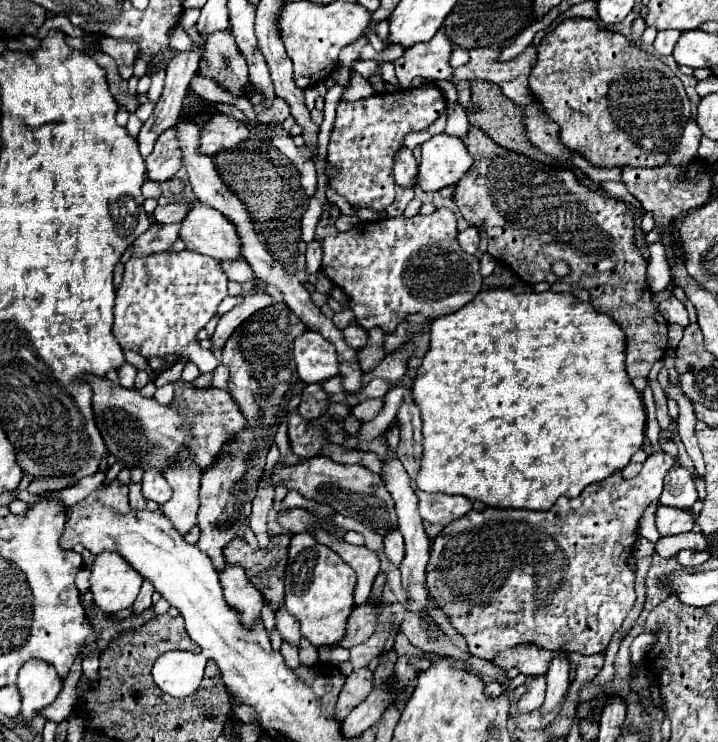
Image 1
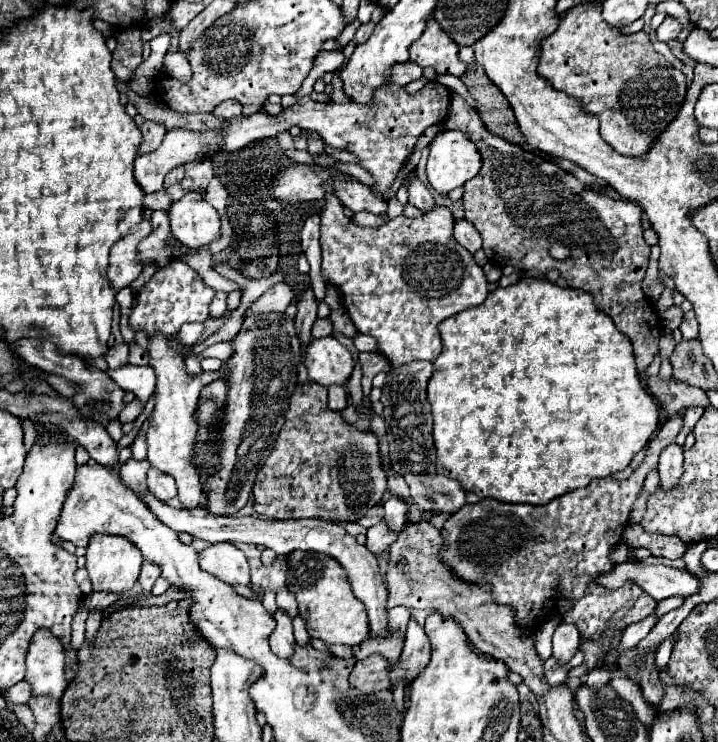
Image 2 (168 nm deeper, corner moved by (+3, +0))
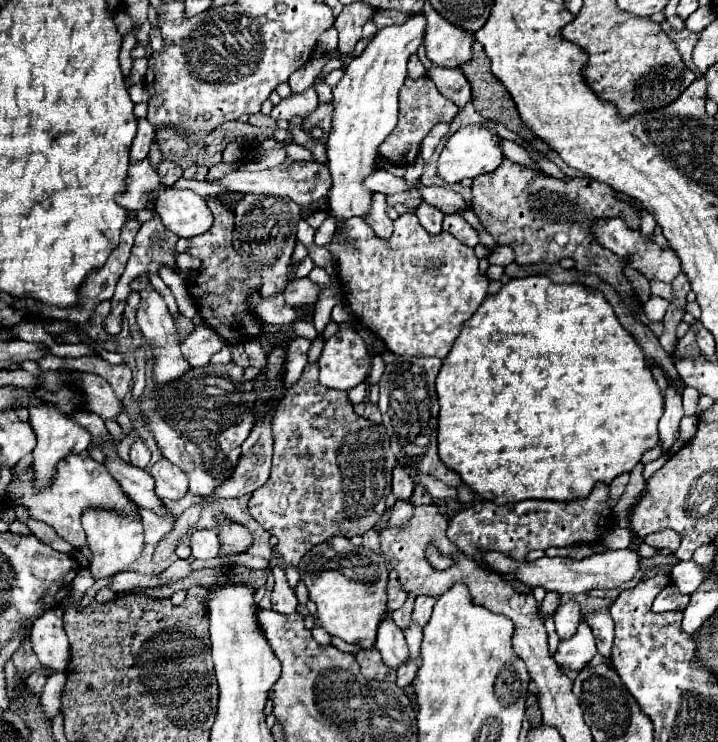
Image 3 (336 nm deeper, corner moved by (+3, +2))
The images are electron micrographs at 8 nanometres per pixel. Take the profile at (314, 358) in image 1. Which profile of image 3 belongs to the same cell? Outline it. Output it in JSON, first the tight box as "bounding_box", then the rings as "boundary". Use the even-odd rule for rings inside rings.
{"bounding_box":[317,330,371,390],"boundary":[[[341,330],[325,340],[317,364],[321,386],[349,390],[367,378],[371,356],[363,338],[355,330]]]}

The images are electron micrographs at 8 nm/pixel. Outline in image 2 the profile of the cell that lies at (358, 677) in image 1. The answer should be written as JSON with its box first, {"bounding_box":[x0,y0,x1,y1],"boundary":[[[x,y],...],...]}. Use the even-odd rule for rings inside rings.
{"bounding_box":[349,654,391,692],"boundary":[[[371,654],[355,664],[349,682],[361,692],[377,692],[389,688],[389,672],[391,664],[381,654]]]}

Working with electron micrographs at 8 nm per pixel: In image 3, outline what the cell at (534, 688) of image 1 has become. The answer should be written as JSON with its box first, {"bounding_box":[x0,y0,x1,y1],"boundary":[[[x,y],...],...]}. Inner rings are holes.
{"bounding_box":[553,622,597,672],"boundary":[[[581,622],[573,638],[559,642],[553,658],[563,670],[579,672],[587,666],[587,662],[595,654],[597,654],[597,650],[595,650],[595,638],[591,634],[591,628],[585,622]]]}

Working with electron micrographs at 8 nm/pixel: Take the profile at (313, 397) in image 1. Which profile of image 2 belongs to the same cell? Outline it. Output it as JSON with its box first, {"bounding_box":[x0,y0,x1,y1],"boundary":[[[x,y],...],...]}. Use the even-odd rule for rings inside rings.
{"bounding_box":[329,386,349,410],"boundary":[[[331,386],[329,388],[329,408],[343,410],[349,404],[349,396],[345,386]]]}

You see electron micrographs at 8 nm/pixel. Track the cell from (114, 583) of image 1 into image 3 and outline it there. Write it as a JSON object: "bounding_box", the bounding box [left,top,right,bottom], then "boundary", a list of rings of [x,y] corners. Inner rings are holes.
{"bounding_box":[81,510,143,580],"boundary":[[[87,510],[81,518],[83,528],[87,532],[87,546],[91,550],[89,572],[95,580],[111,578],[117,572],[131,570],[143,552],[143,526],[141,518],[121,516],[109,510]]]}

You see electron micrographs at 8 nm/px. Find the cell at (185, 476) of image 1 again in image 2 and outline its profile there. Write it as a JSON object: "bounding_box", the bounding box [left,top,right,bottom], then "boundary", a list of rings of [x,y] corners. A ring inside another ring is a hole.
{"bounding_box":[147,334,229,508],"boundary":[[[155,334],[149,338],[149,366],[155,370],[157,376],[157,386],[155,386],[155,408],[149,414],[149,430],[147,430],[147,446],[149,446],[149,456],[147,460],[151,462],[153,468],[167,472],[175,478],[177,488],[179,488],[179,500],[183,508],[195,508],[197,500],[201,498],[201,478],[197,476],[197,468],[189,468],[189,456],[193,456],[193,436],[197,434],[197,416],[195,416],[195,406],[199,392],[205,384],[211,384],[215,380],[227,377],[229,371],[222,367],[215,372],[203,371],[199,376],[191,376],[185,368],[183,354],[177,352],[169,344],[169,336],[159,336]]]}

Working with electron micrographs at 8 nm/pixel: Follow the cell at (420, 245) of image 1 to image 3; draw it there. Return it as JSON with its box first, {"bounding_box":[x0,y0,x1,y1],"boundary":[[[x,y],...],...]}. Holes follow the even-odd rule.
{"bounding_box":[325,212,489,358],"boundary":[[[413,212],[399,216],[391,238],[377,238],[373,228],[359,216],[345,220],[343,226],[335,228],[331,242],[325,246],[339,266],[339,278],[345,290],[345,298],[355,318],[381,338],[397,356],[437,356],[445,358],[459,336],[461,324],[473,316],[487,296],[489,280],[479,272],[479,258],[473,248],[457,242],[449,232],[437,236],[425,232]],[[345,236],[341,242],[339,238]]]}

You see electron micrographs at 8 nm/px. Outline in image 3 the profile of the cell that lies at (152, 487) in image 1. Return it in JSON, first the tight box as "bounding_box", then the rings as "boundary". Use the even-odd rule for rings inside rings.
{"bounding_box":[149,458,187,498],"boundary":[[[161,458],[159,462],[155,462],[149,470],[149,474],[155,480],[155,492],[159,498],[181,498],[187,492],[187,476],[177,470],[177,466],[173,466],[169,460]]]}

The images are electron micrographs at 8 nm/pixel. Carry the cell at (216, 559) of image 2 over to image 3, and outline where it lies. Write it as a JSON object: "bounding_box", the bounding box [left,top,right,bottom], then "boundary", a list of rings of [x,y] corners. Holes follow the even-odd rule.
{"bounding_box":[189,530,221,560],"boundary":[[[211,530],[193,532],[189,544],[191,544],[191,550],[193,550],[193,558],[195,560],[211,560],[211,558],[217,558],[219,552],[221,552],[219,538]]]}

